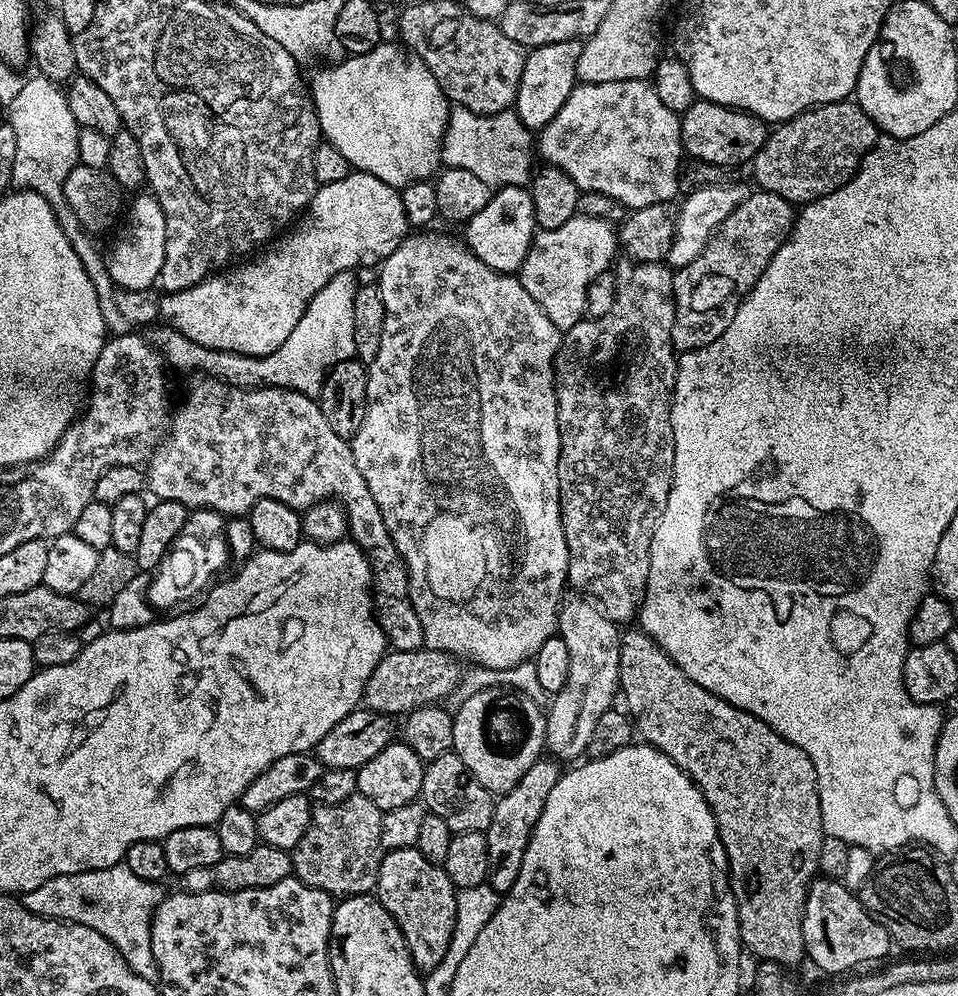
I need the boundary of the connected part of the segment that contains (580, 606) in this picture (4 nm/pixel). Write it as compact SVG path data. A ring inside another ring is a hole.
M572 594L560 605L558 635L566 642L570 654L570 674L566 684L551 697L546 716L554 716L554 740L585 740L590 742L598 718L613 707L612 699L620 692L621 629L602 614L591 600Z

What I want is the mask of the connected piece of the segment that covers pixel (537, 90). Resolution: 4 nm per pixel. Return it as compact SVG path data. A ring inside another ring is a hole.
M579 40L550 42L550 46L538 46L525 55L522 82L518 86L514 111L530 130L539 130L549 124L557 108L576 87L576 67L581 47Z

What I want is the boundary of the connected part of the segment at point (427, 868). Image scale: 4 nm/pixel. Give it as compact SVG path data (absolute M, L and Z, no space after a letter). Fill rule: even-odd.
M416 847L384 853L374 892L378 903L392 915L400 937L408 947L408 958L421 973L432 972L434 966L446 958L446 946L450 946L454 934L457 891L443 867L426 862Z

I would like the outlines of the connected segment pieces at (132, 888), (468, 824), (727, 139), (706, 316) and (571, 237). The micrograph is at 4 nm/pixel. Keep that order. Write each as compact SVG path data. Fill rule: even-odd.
M121 862L105 868L96 867L94 870L86 870L78 874L62 873L42 882L34 890L23 893L22 902L26 910L30 910L39 916L48 916L51 920L66 920L70 924L81 924L87 928L98 930L98 934L105 936L111 944L124 956L124 961L144 980L152 980L157 975L156 959L152 953L152 916L156 912L162 899L161 885L159 883L138 878L134 870Z
M453 751L441 754L439 758L434 758L425 763L419 799L425 809L438 814L438 818L442 818L442 822L446 822L446 826L450 826L450 830L454 834L457 832L487 833L490 822L494 818L496 800L493 793L488 792L486 786L482 786L482 782L478 782L478 778L474 778L474 774L470 774L470 770L466 770L466 762L462 762L462 758L458 758L458 754Z
M699 98L693 102L690 110L680 116L680 143L683 151L693 160L714 162L726 169L731 169L732 164L747 165L752 161L769 131L769 125L750 112Z
M763 190L749 191L747 198L716 229L702 254L698 254L690 266L675 269L672 297L676 303L676 317L672 346L677 353L692 352L720 337L737 303L756 284L792 233L793 219L794 208L786 198Z
M573 218L554 230L540 230L535 233L534 243L529 248L526 258L520 263L518 279L526 294L542 306L546 318L554 322L554 326L561 333L569 332L579 320L585 319L585 308L587 306L587 288L590 282L603 272L613 267L612 259L618 256L618 236L613 225L591 218Z

